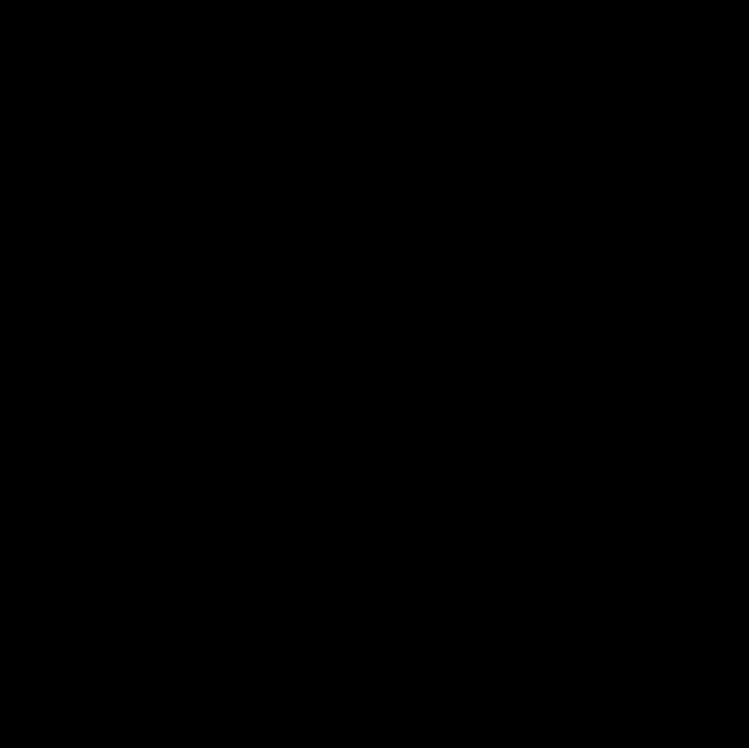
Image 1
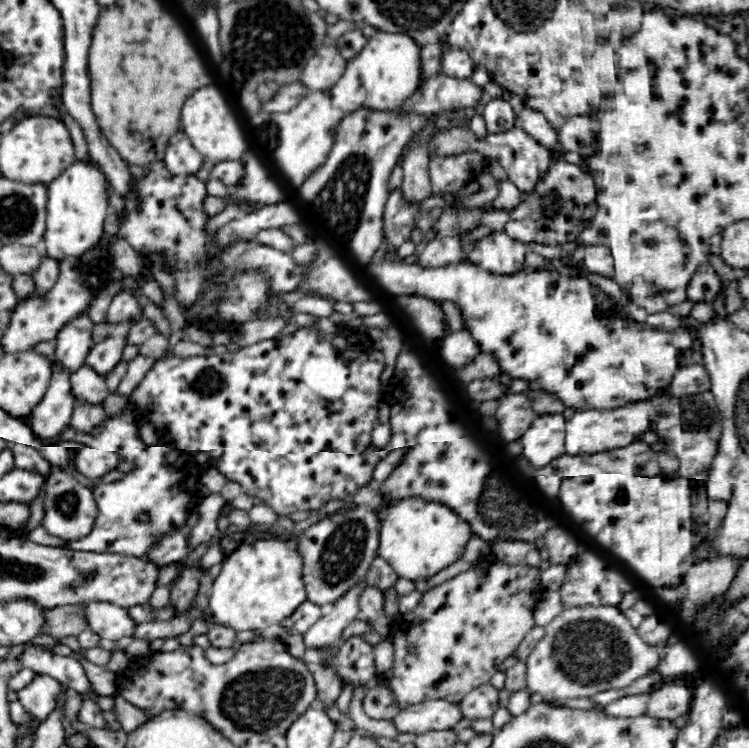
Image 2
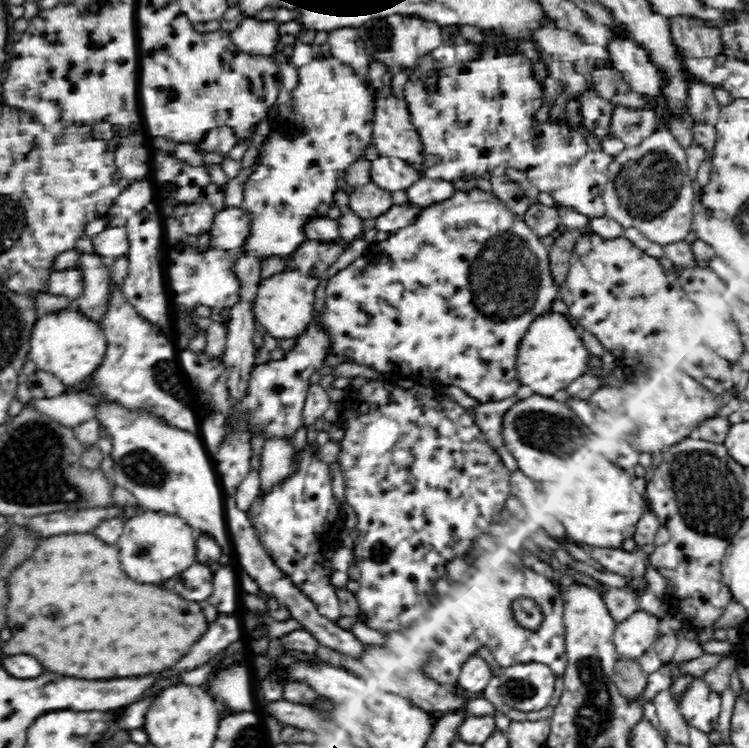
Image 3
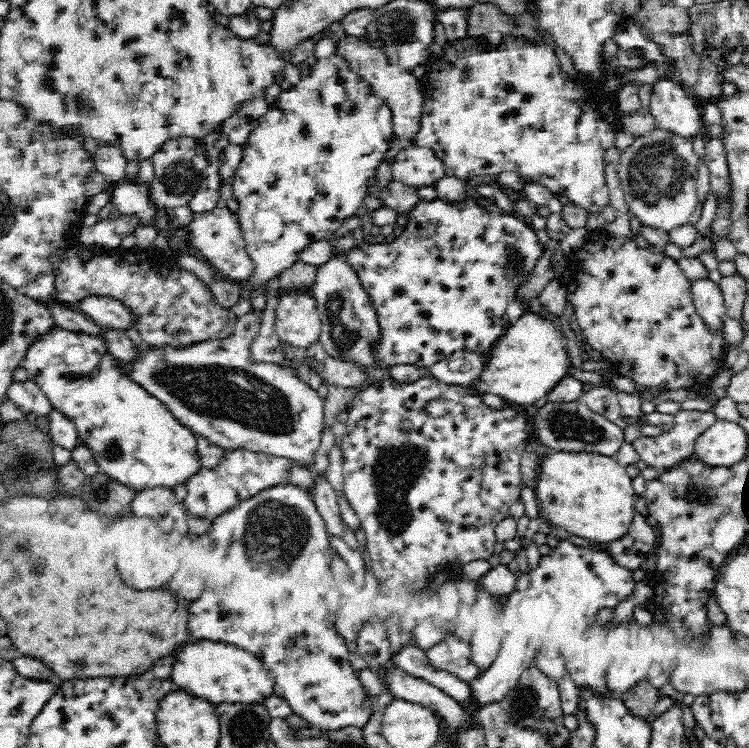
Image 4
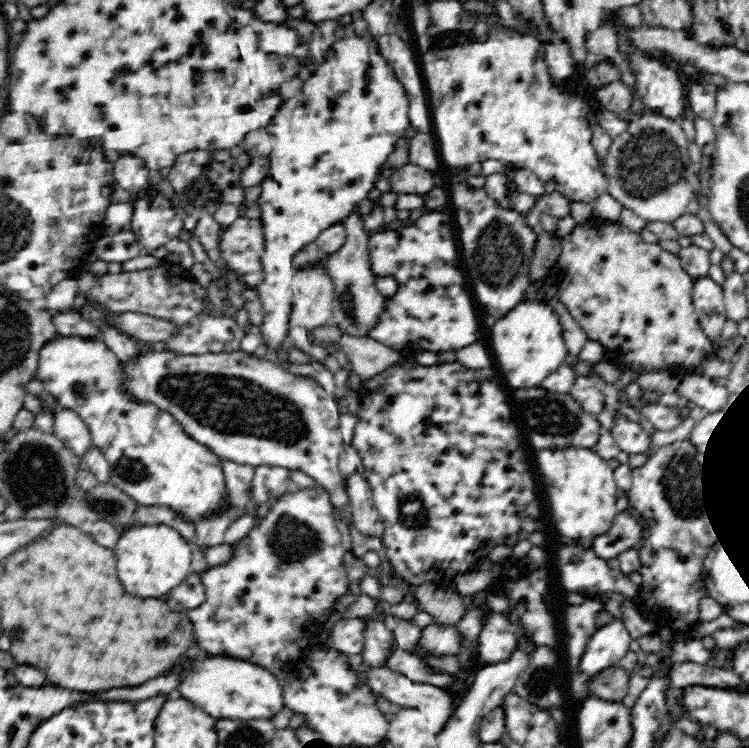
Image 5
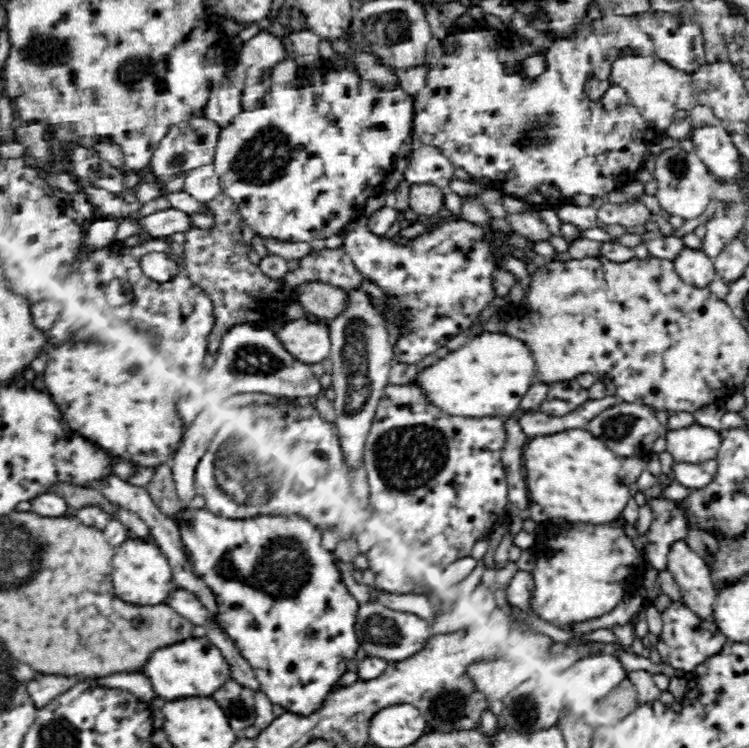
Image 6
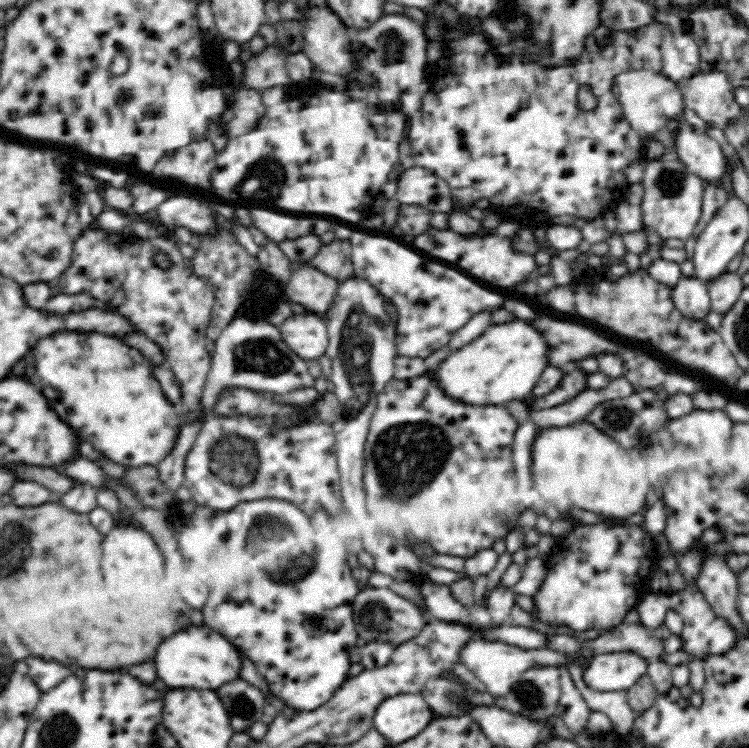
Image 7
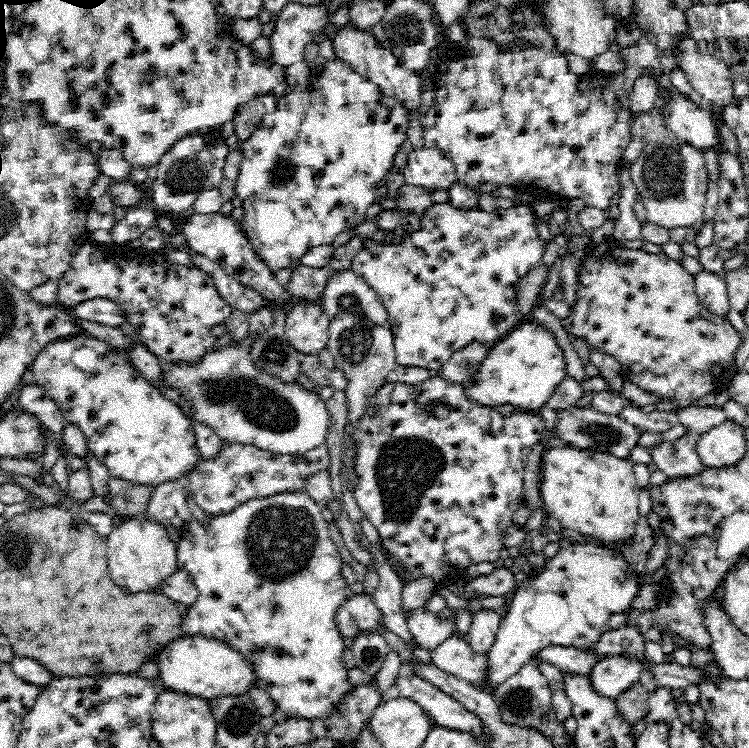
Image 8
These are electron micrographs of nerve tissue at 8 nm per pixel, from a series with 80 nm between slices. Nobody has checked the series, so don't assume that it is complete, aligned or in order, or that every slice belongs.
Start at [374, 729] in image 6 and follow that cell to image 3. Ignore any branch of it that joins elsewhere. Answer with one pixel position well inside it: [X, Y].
[399, 729]

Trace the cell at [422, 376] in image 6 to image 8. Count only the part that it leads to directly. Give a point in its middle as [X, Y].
[521, 370]

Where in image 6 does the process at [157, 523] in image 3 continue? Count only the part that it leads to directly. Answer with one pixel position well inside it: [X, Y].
[141, 574]

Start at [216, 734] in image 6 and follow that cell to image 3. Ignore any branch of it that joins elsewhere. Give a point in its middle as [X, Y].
[182, 723]

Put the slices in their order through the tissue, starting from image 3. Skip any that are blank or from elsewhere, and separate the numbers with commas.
3, 2, 5, 4, 8, 7, 6

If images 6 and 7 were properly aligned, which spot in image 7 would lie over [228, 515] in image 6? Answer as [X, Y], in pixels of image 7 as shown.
[216, 507]

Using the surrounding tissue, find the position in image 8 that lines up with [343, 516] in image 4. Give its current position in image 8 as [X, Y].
[350, 517]

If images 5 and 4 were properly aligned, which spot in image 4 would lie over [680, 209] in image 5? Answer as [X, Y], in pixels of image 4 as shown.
[683, 220]

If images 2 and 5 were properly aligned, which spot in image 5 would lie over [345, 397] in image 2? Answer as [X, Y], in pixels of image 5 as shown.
[429, 394]

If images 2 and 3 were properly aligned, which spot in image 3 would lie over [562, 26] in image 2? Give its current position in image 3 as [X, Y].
[23, 183]

